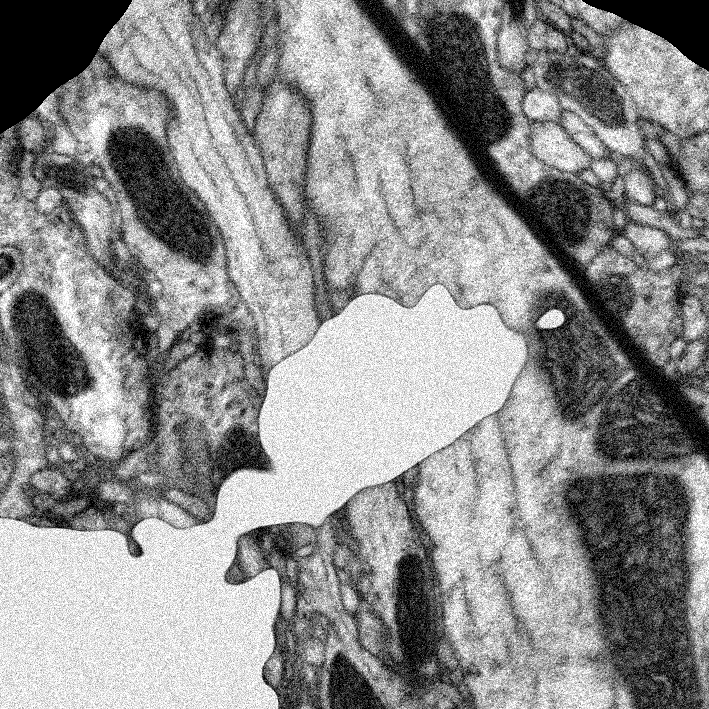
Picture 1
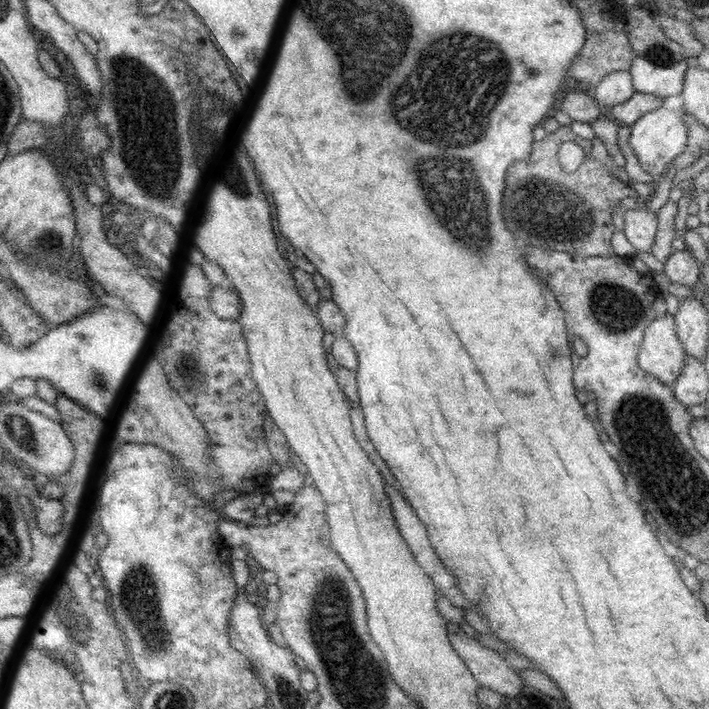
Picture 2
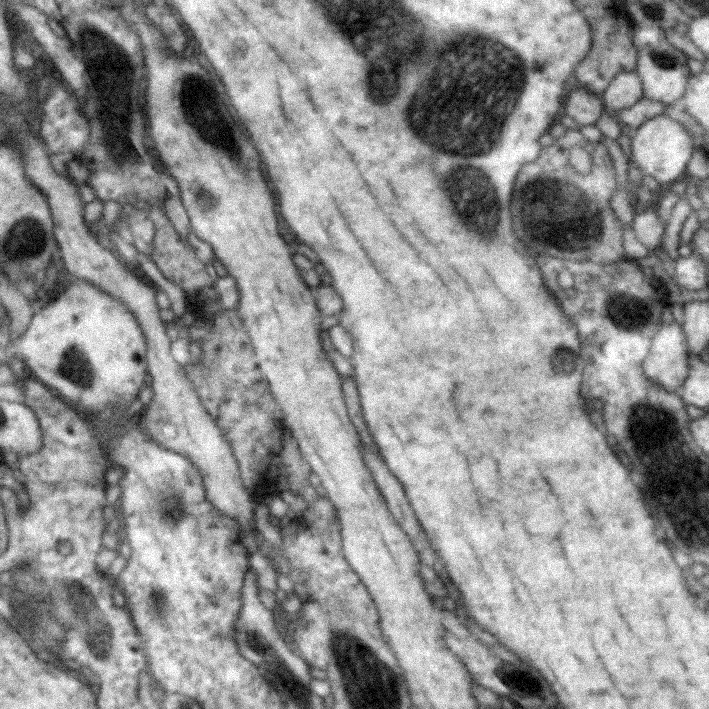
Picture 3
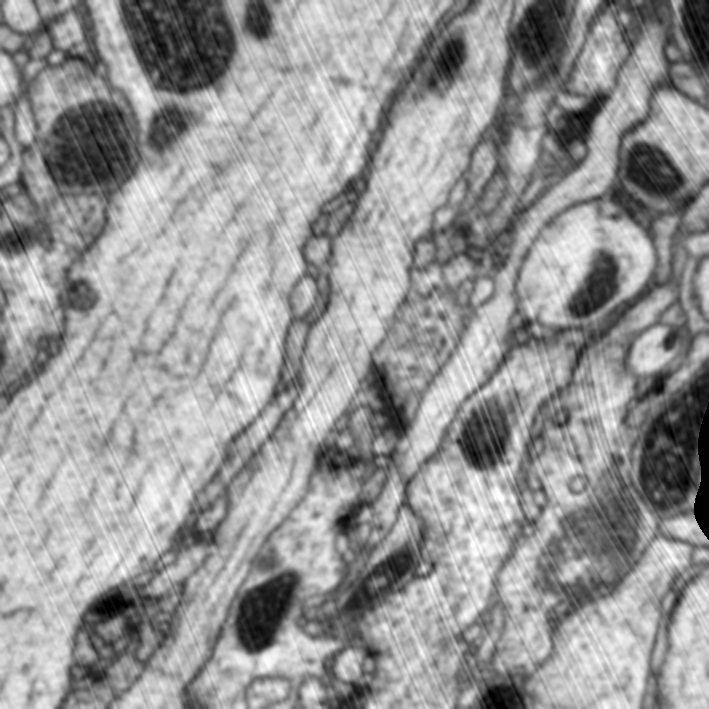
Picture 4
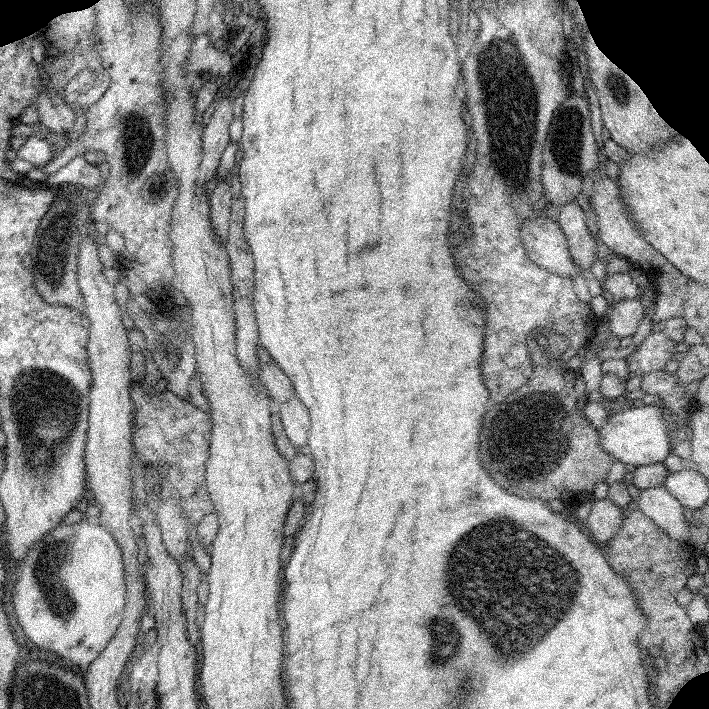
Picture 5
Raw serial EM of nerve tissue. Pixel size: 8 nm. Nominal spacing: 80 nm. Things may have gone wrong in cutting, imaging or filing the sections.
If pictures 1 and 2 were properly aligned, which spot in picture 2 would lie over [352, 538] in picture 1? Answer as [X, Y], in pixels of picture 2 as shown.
[214, 249]

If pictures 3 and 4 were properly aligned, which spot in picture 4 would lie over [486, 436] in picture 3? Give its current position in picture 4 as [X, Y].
[156, 377]

